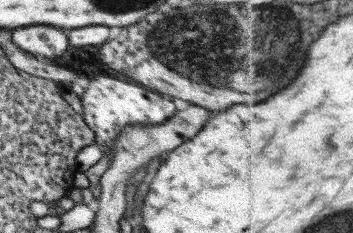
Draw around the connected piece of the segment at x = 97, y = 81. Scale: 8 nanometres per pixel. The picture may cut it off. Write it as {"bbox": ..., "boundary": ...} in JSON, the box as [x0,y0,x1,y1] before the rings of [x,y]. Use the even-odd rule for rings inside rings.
{"bbox":[80,76,177,159],"boundary":[[[97,76],[97,78],[90,78],[89,86],[87,86],[87,90],[80,99],[83,105],[83,120],[95,132],[95,143],[101,149],[105,148],[105,146],[110,148],[109,152],[107,152],[110,159],[115,154],[115,138],[117,138],[117,134],[121,134],[121,130],[124,130],[125,126],[163,124],[177,111],[172,98],[146,89],[141,84],[123,77]]]}

